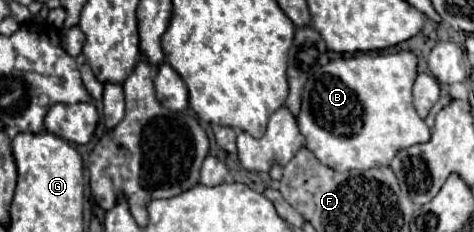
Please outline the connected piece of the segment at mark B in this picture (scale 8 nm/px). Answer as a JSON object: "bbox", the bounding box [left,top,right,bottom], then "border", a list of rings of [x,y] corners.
{"bbox":[297,51,431,171],"border":[[[411,51],[355,53],[331,59],[303,87],[297,123],[307,139],[307,149],[319,163],[335,171],[387,167],[395,151],[431,137],[419,119],[411,89],[417,77],[417,57]]]}

